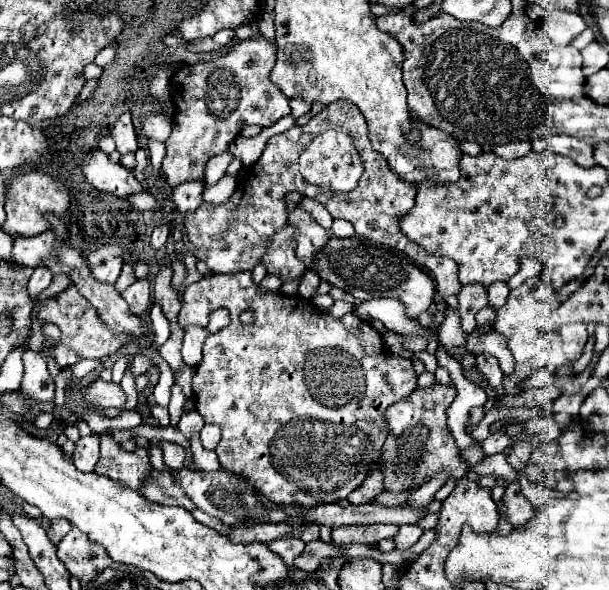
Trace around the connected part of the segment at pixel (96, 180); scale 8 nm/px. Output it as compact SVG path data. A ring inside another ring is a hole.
M91 149L83 157L81 171L85 181L99 191L107 191L117 197L141 193L141 185L135 179L133 171L125 169L121 163L111 163L101 149Z

